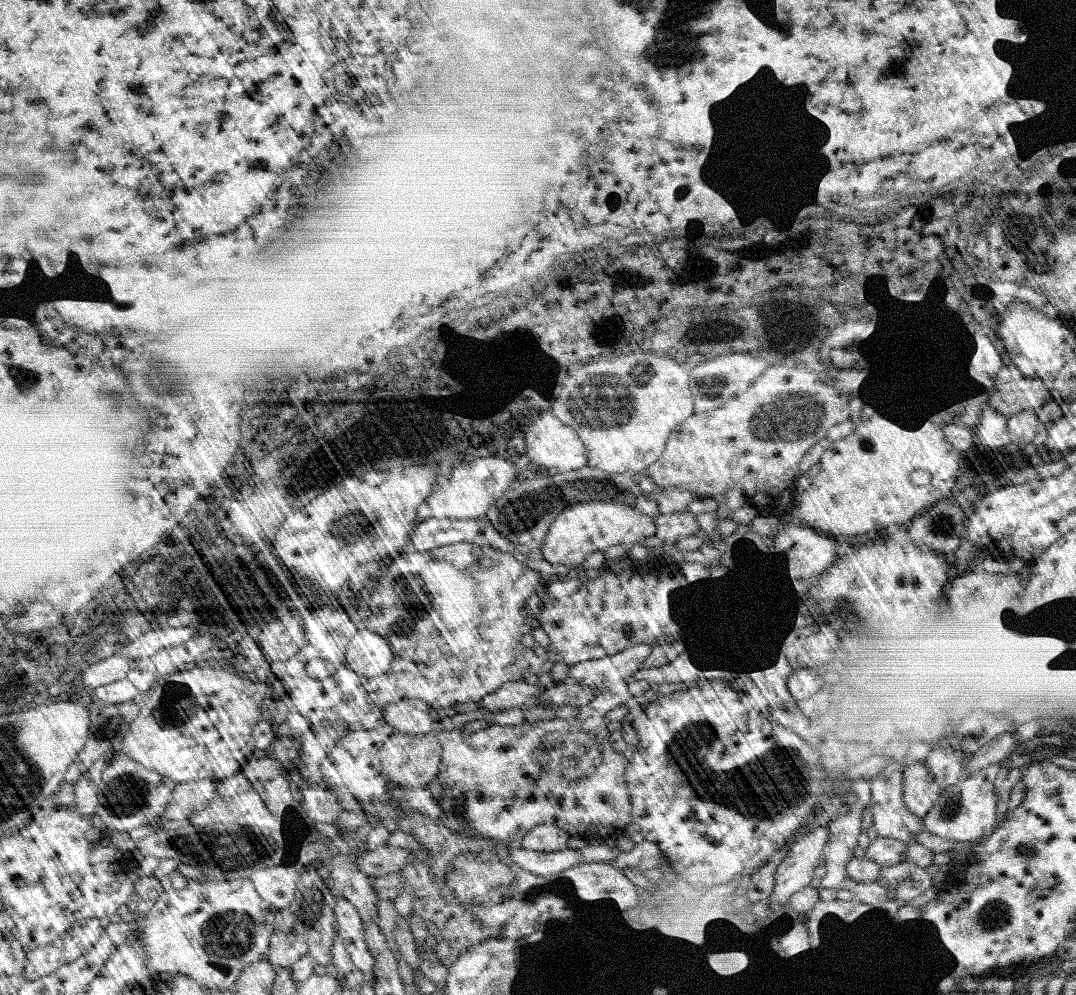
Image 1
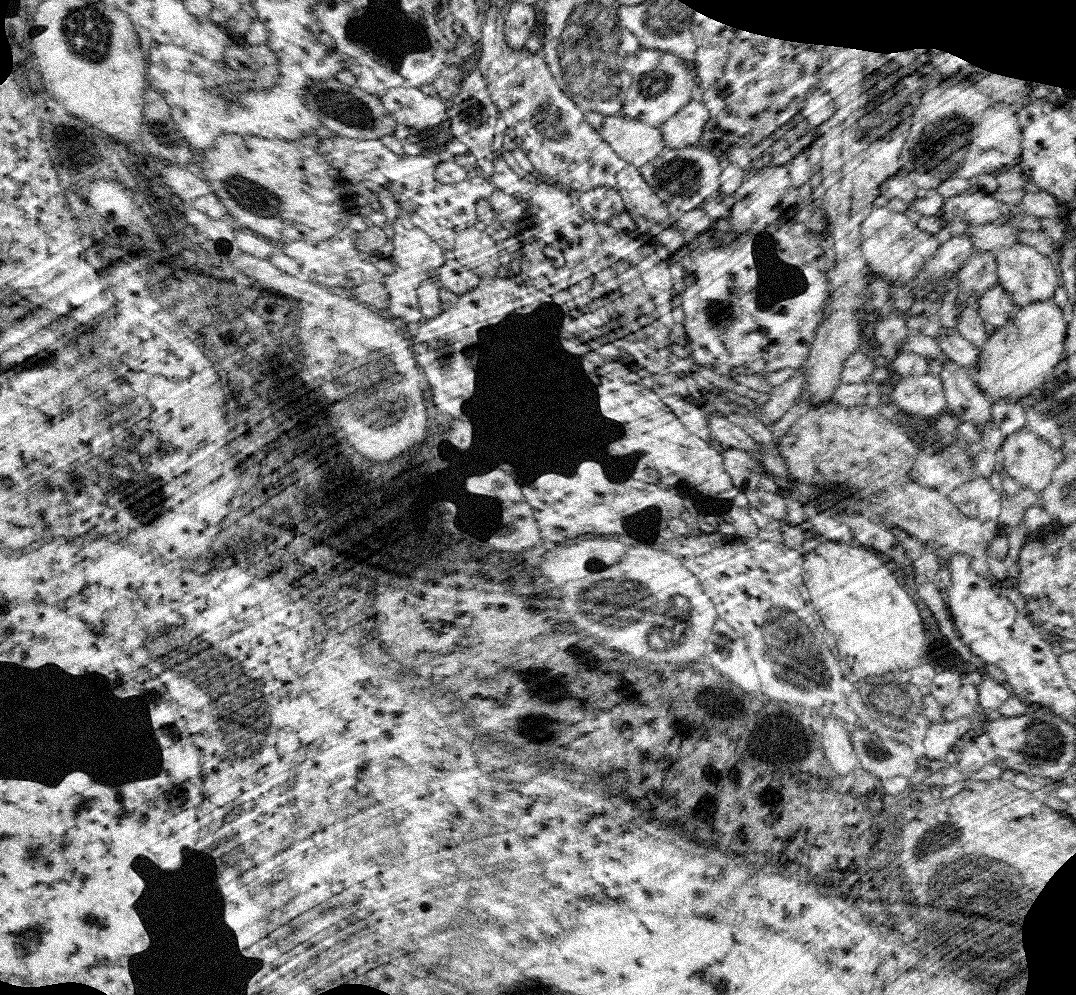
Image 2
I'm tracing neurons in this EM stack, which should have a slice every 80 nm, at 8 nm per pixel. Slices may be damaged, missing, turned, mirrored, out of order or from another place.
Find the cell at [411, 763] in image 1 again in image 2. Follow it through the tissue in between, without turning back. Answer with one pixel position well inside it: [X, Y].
[479, 251]

